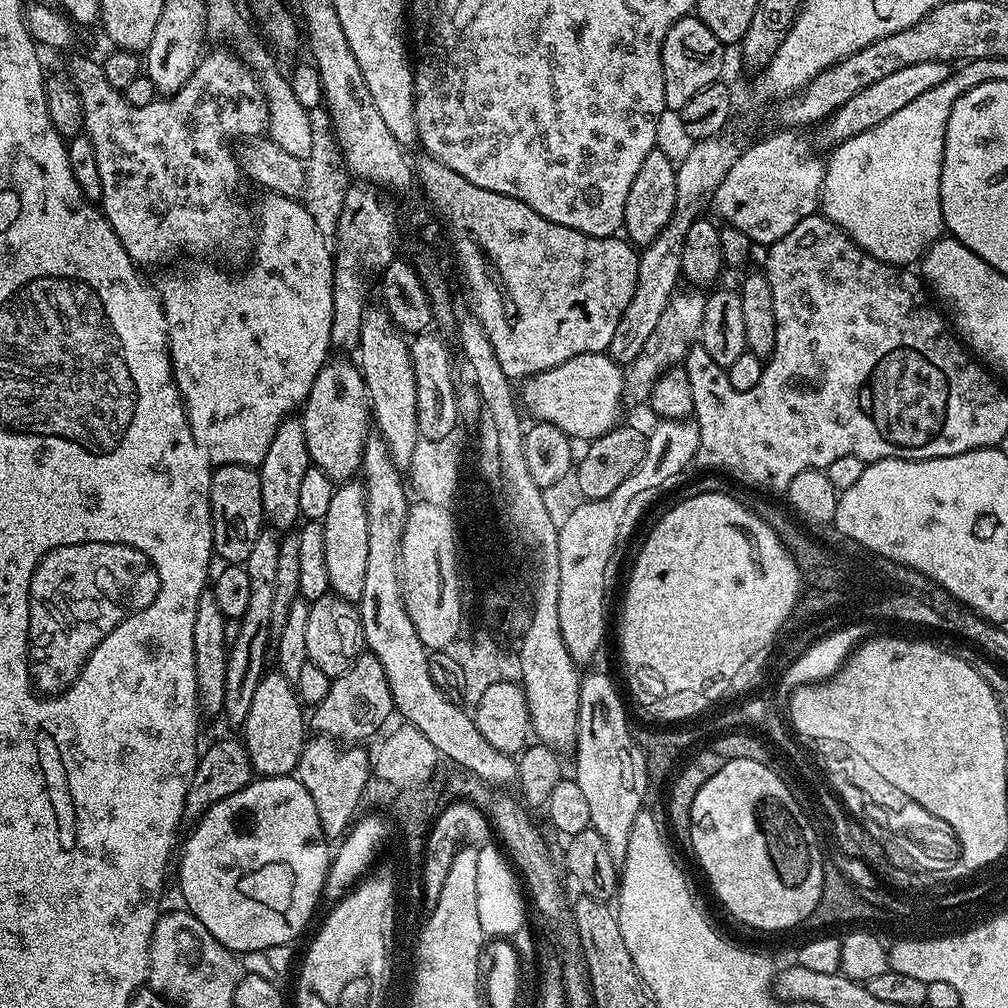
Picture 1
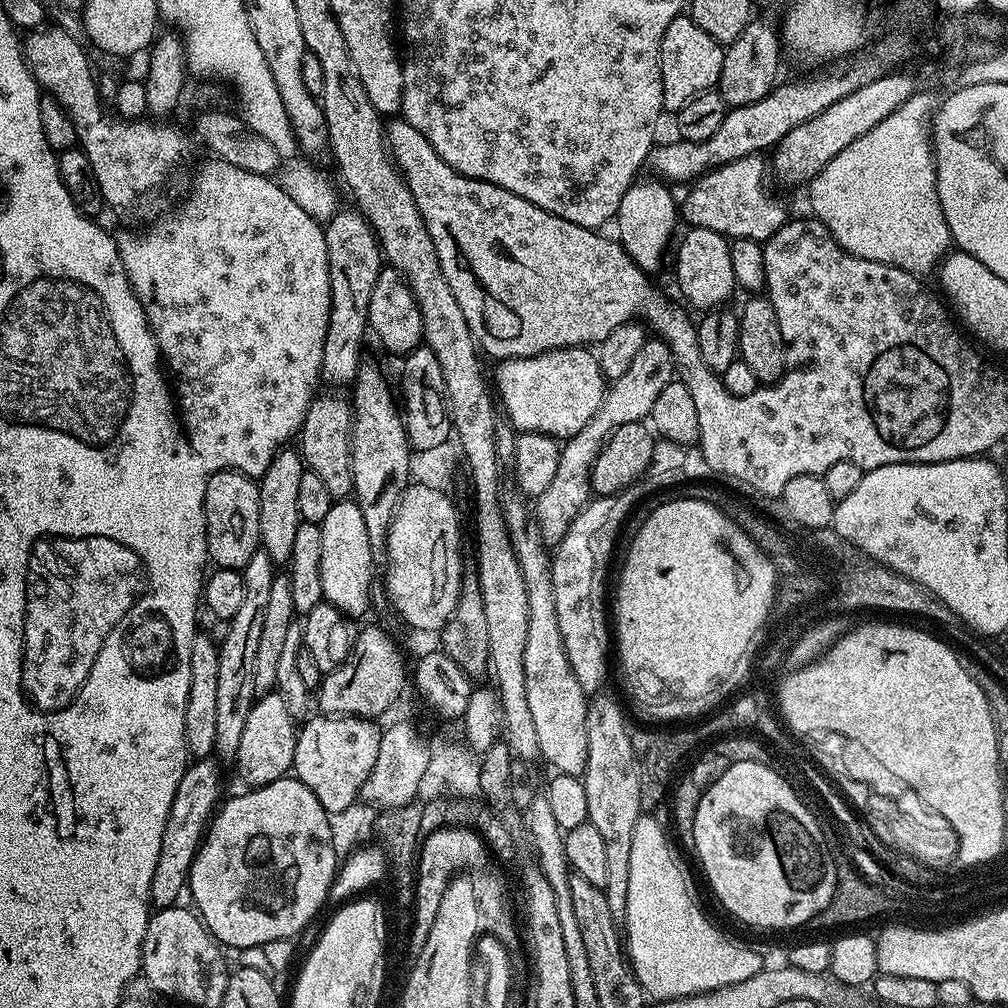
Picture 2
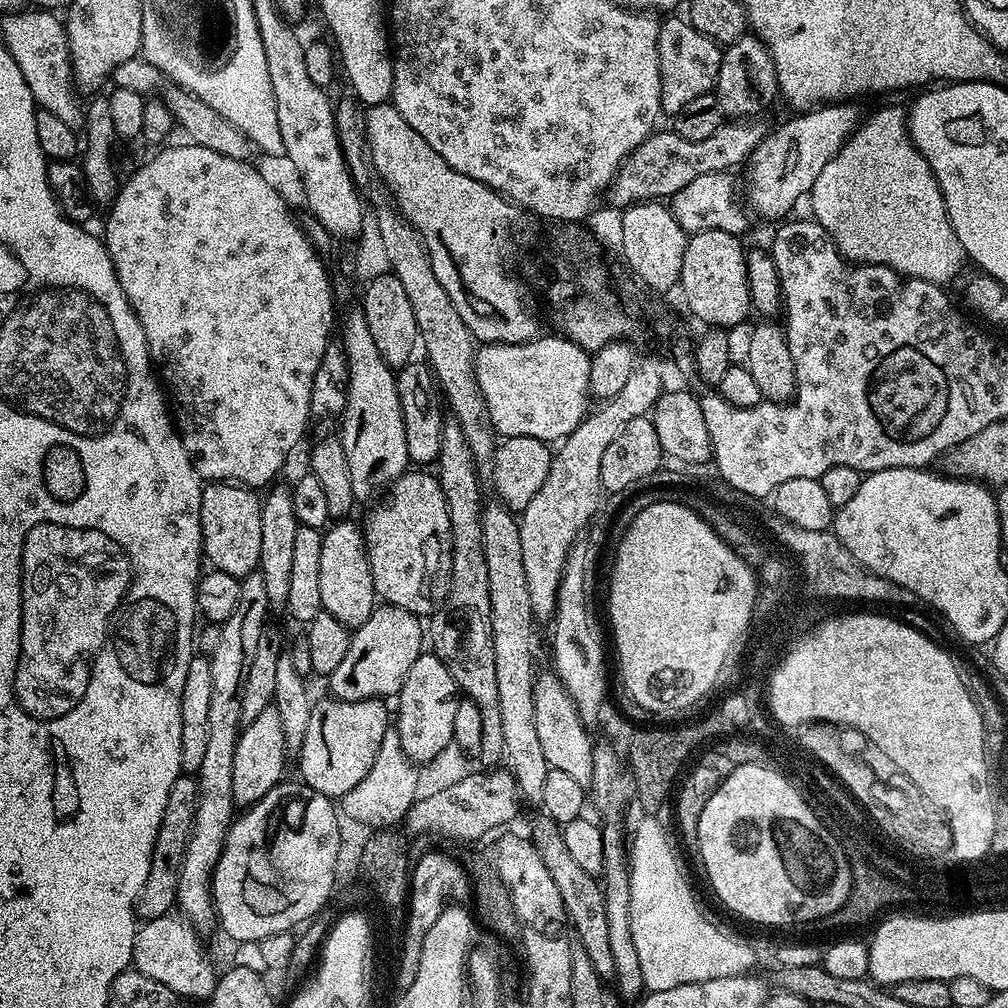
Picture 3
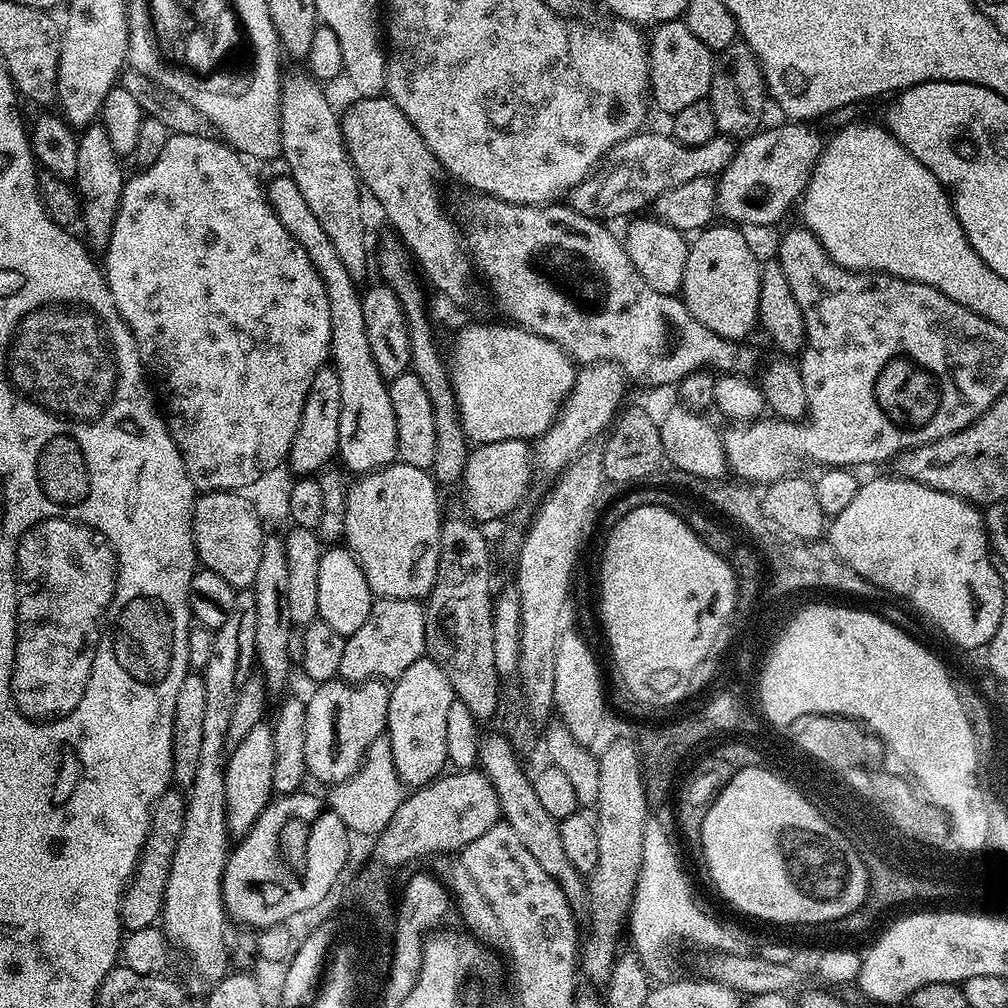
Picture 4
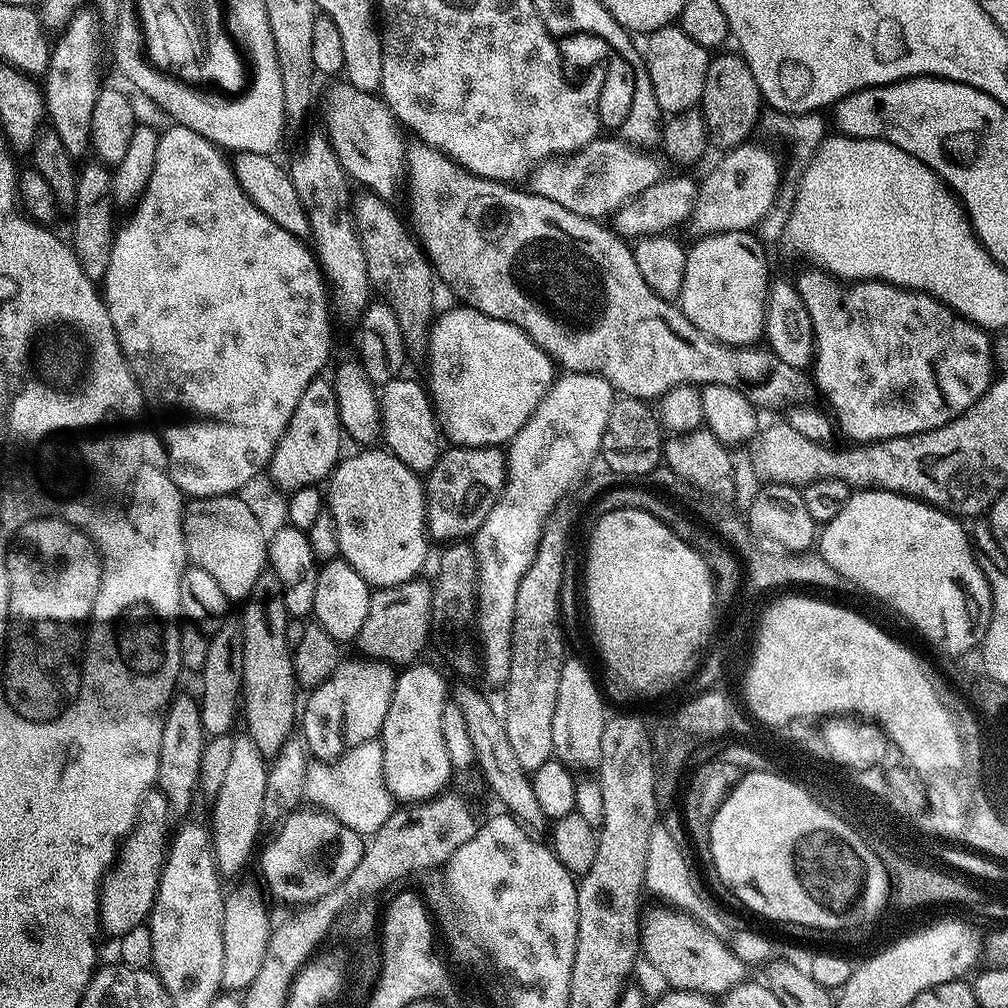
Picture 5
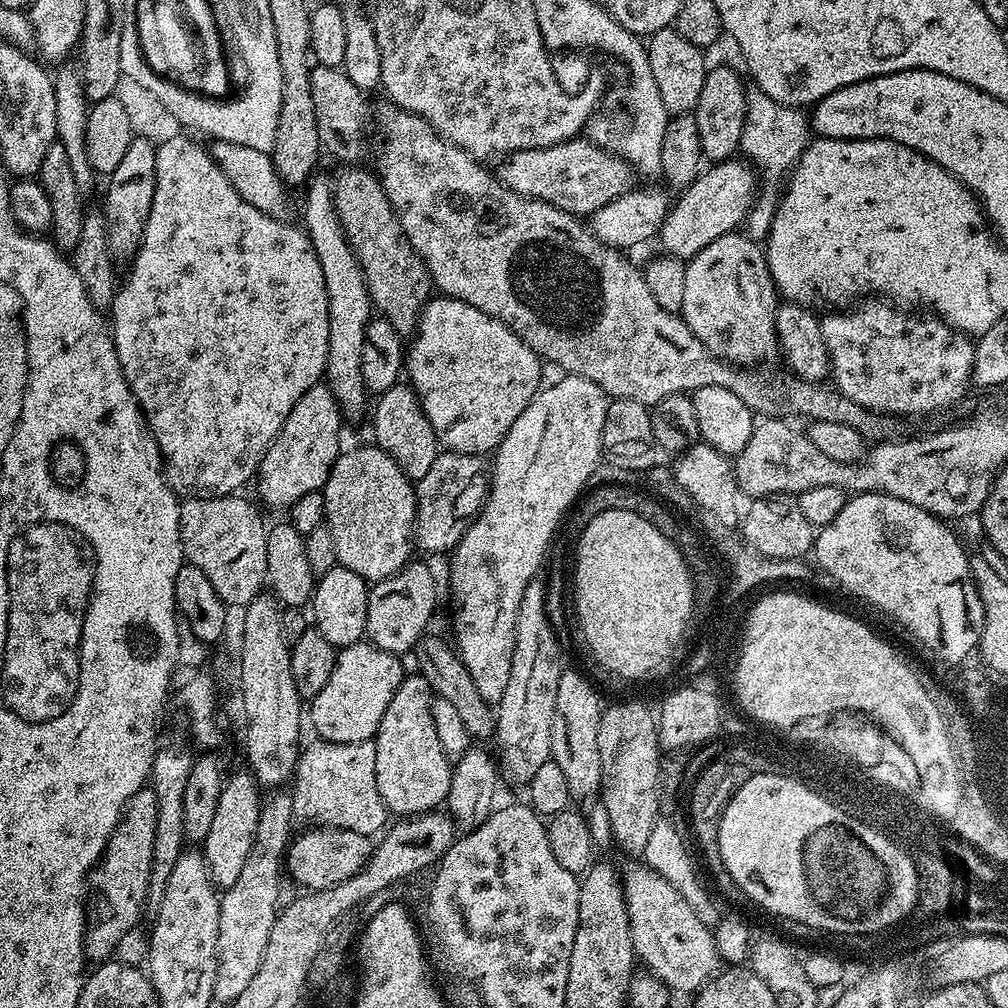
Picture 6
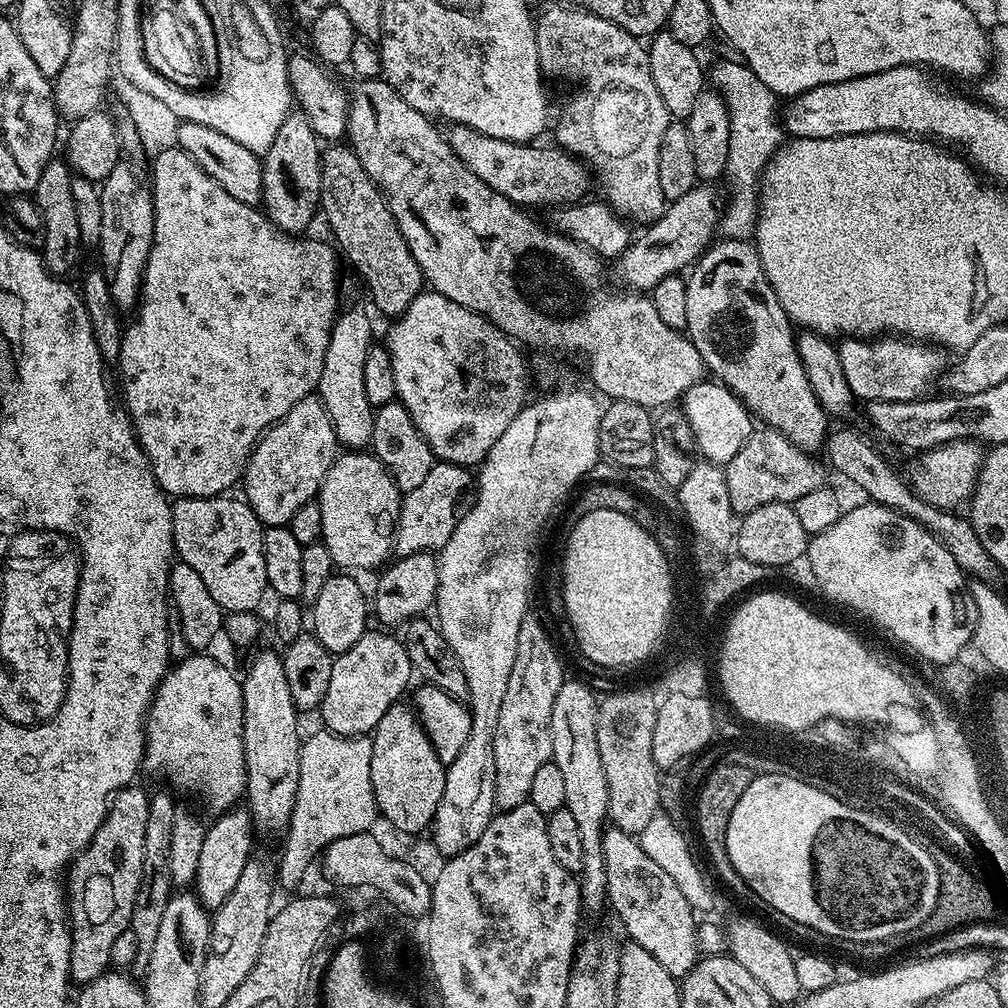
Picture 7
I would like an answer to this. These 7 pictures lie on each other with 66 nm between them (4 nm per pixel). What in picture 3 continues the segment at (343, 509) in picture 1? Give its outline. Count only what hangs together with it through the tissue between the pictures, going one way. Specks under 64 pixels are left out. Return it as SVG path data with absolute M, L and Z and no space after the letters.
M345 518L333 523L323 533L322 563L320 575L320 592L322 594L322 609L329 612L342 626L355 630L370 618L370 614L378 606L378 597L374 578L370 570L368 552L364 548L364 534L359 523L351 524L351 519Z

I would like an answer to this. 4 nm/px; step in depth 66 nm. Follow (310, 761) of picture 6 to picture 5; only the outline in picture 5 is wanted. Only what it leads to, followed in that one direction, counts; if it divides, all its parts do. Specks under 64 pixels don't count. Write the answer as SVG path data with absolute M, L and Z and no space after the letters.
M380 739L362 742L334 761L309 763L304 798L309 805L353 828L359 836L371 838L394 811L394 801L384 777Z

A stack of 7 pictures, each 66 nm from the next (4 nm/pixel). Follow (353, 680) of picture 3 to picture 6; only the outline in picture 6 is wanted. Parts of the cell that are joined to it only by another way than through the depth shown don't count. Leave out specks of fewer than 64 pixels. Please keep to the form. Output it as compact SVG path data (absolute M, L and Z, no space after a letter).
M409 562L390 578L375 581L369 587L364 631L367 639L382 650L397 654L411 653L429 631L428 623L435 612L435 574L424 564Z

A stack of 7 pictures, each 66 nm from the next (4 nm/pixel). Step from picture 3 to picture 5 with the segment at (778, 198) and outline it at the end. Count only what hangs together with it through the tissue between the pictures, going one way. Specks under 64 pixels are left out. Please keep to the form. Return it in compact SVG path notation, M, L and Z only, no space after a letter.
M755 142L739 144L737 148L727 149L721 156L724 157L705 174L704 181L701 179L698 184L700 193L690 221L690 228L696 231L697 237L709 236L715 232L752 232L759 229L780 194L780 160L766 145Z

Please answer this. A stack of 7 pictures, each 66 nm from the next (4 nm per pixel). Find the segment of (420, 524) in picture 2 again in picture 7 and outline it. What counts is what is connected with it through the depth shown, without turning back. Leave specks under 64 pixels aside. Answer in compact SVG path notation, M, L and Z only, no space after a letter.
M348 450L337 455L330 470L326 470L326 478L320 483L318 503L322 510L320 540L326 546L326 550L330 550L330 558L337 569L356 570L352 568L376 567L379 569L393 555L402 493L394 478L386 470L386 466L382 466L380 459L372 455L371 451Z

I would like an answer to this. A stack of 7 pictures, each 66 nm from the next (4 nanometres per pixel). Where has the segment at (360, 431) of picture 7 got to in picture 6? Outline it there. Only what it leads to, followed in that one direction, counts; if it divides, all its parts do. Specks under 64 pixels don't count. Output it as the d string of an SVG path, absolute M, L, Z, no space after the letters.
M313 175L306 185L308 193L304 196L302 224L320 259L328 295L328 361L324 375L328 389L340 407L341 417L345 421L360 420L363 416L365 419L370 399L362 378L362 342L366 342L368 321L373 319L374 309L370 290L366 286L366 274L362 272L362 266L340 225L338 210L334 206L332 181L327 175L320 175Z

